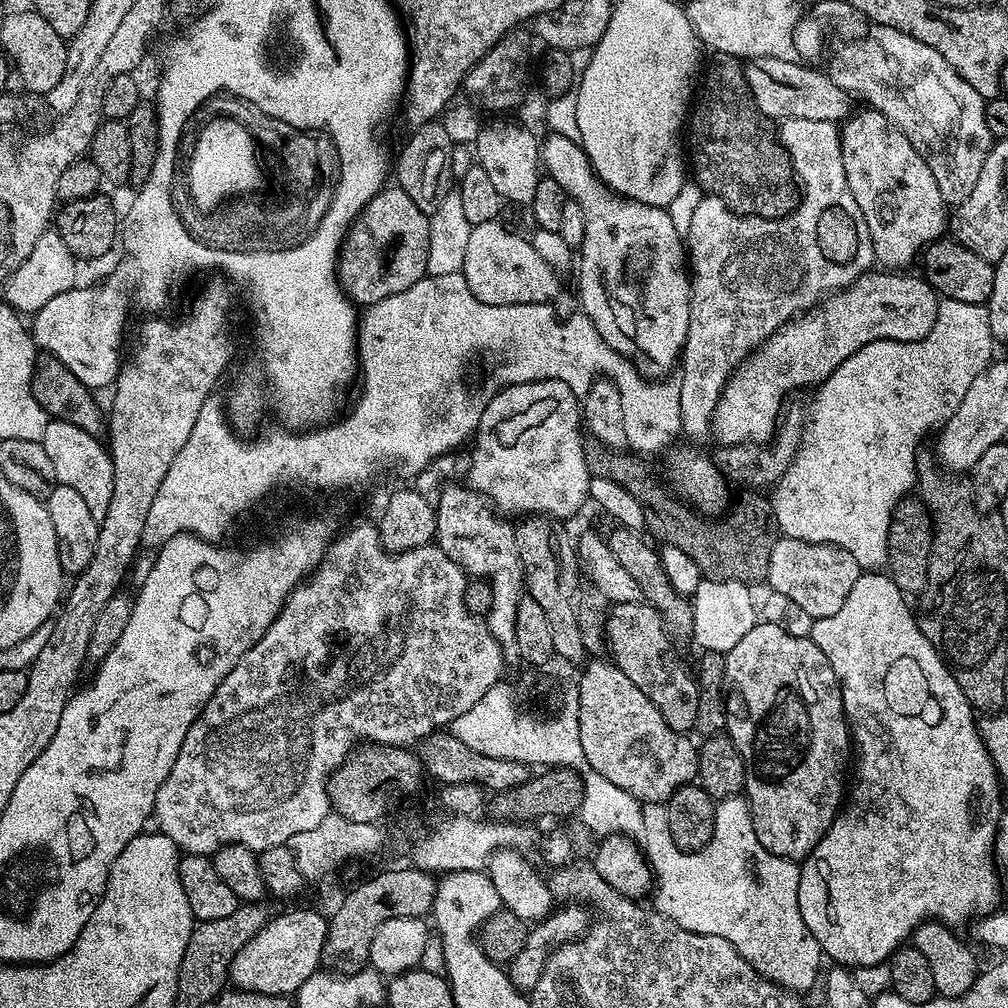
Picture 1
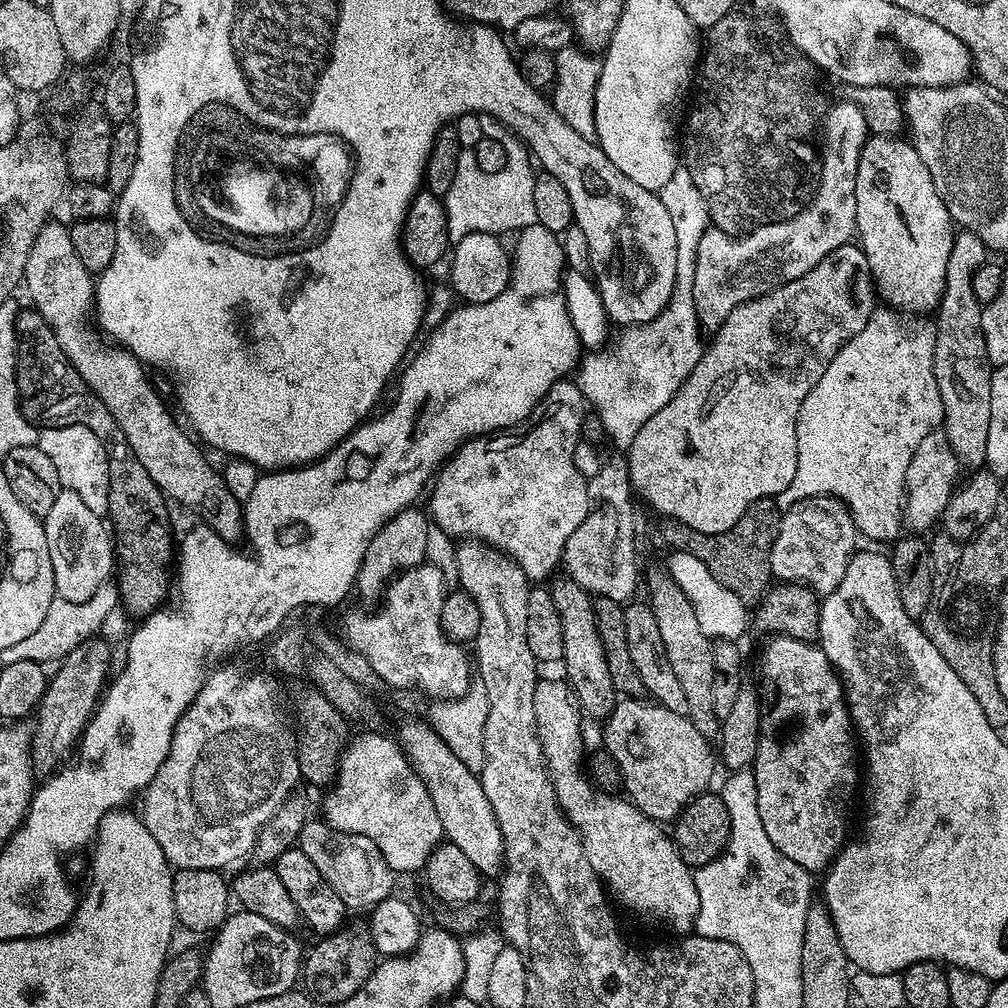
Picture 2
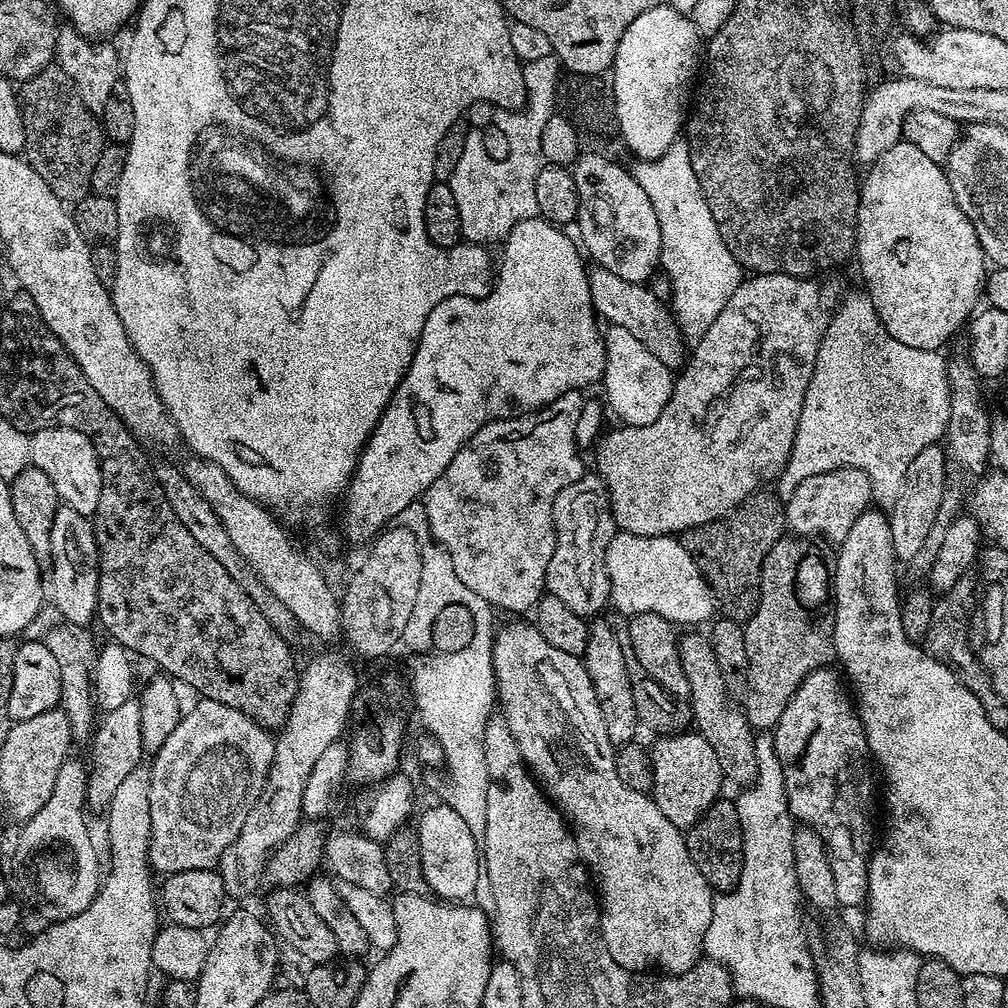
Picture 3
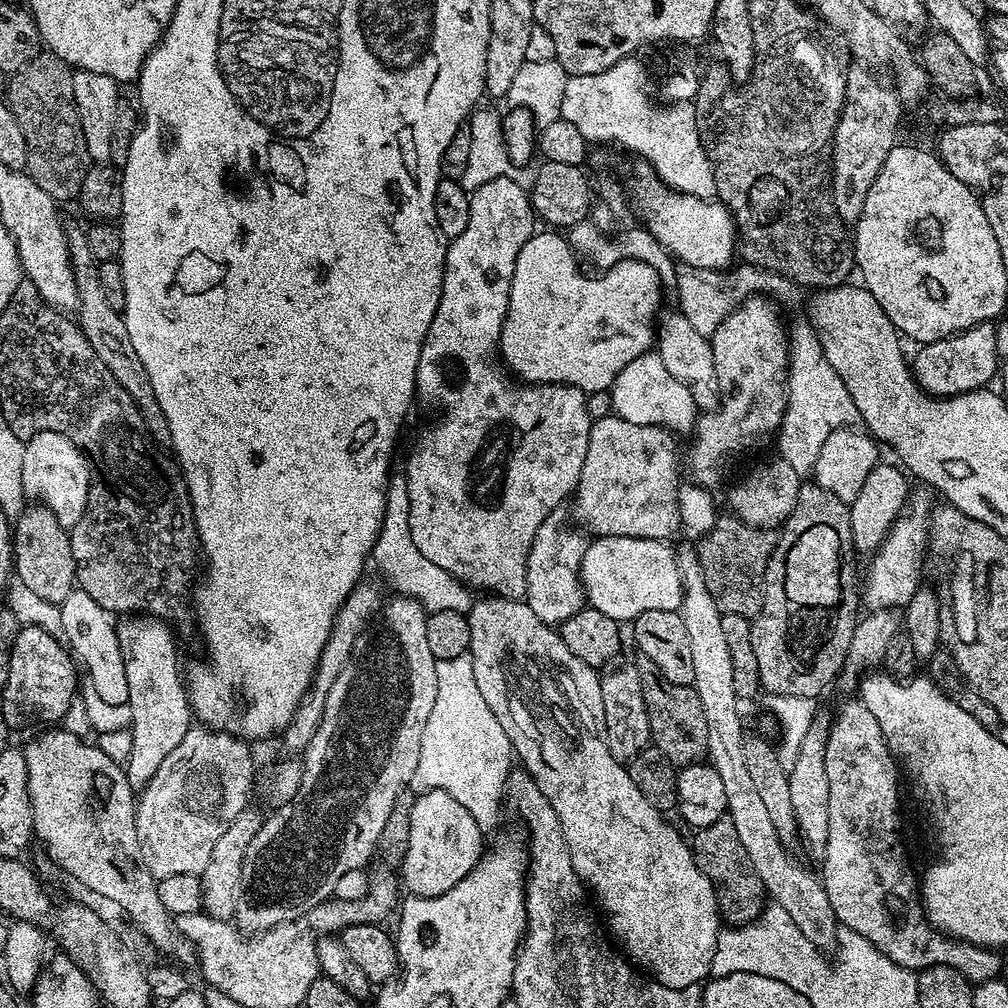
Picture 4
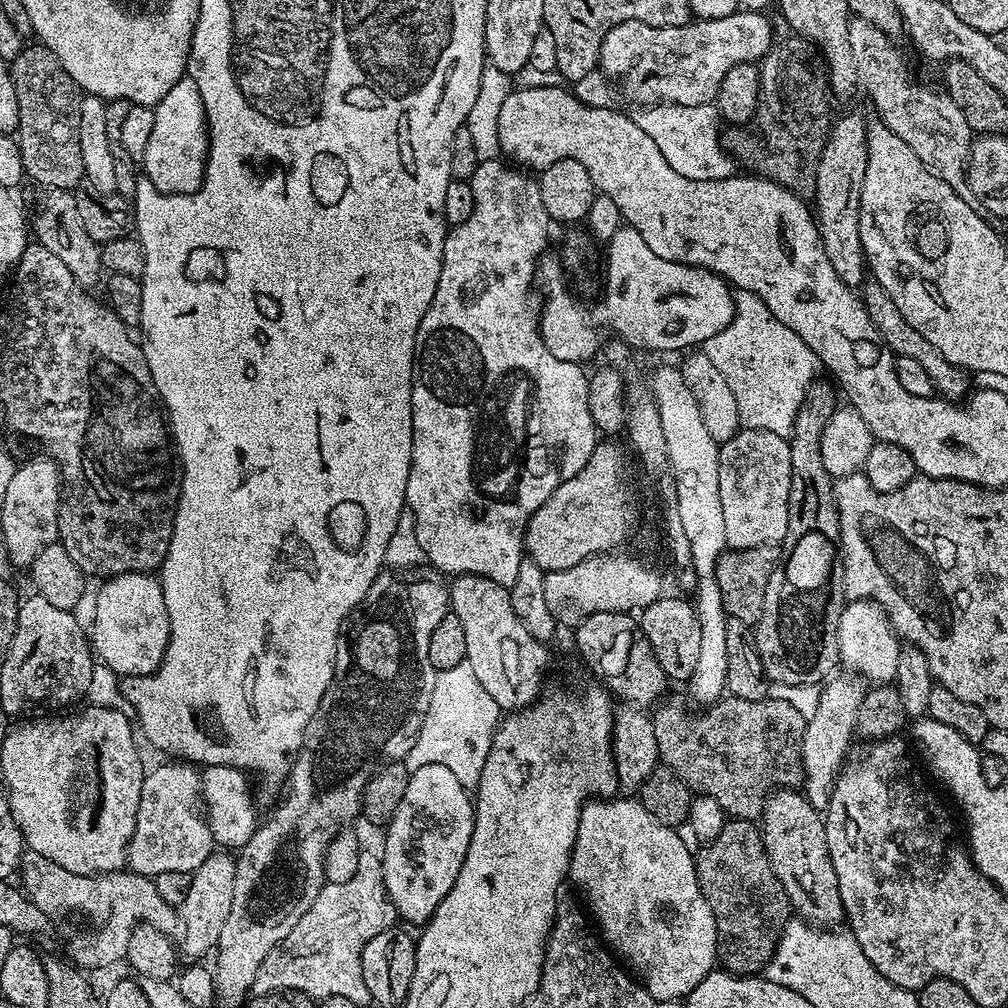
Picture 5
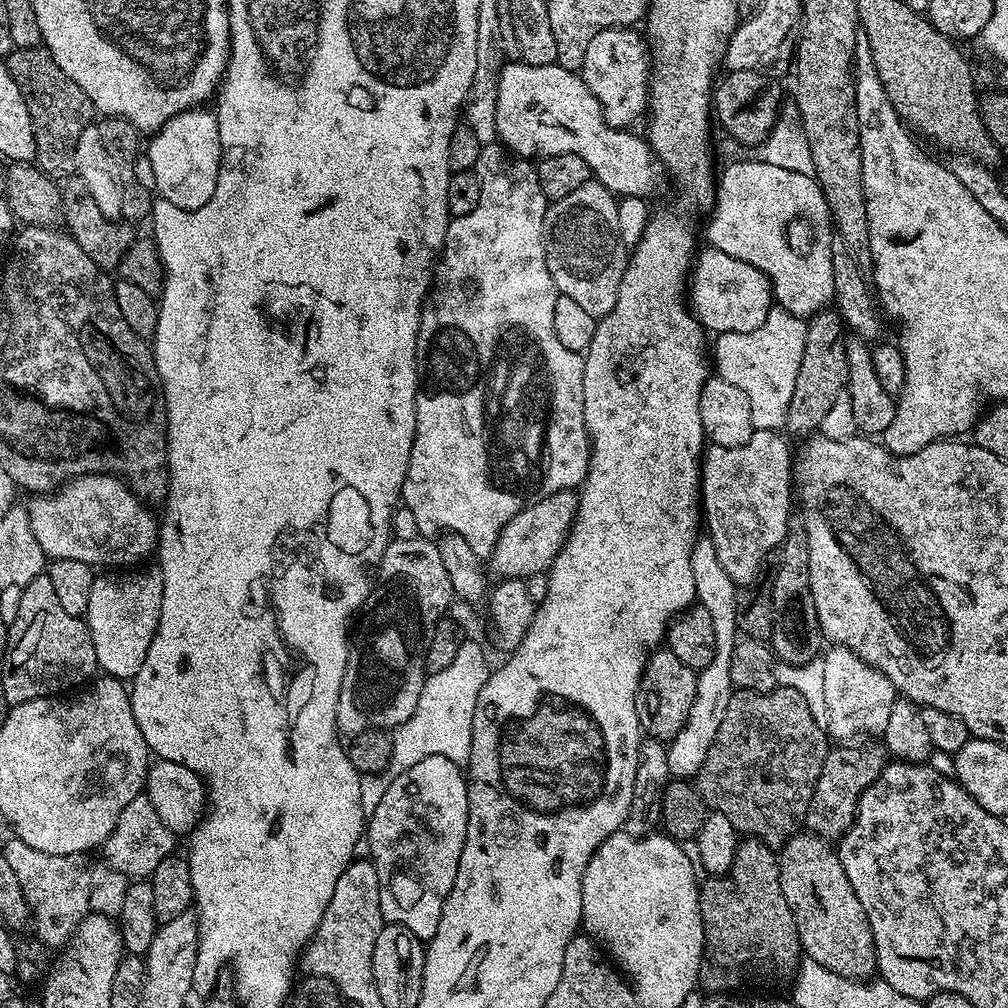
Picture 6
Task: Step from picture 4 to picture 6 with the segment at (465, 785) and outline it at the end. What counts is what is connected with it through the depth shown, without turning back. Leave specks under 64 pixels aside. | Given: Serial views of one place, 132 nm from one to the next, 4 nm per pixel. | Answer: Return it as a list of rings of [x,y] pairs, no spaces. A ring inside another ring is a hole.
[[[462,643],[454,662],[438,673],[429,675],[422,686],[418,706],[408,721],[391,733],[392,753],[386,772],[389,777],[410,770],[422,758],[441,756],[450,758],[450,762],[467,765],[472,745],[472,727],[474,726],[474,706],[478,706],[478,694],[488,680],[488,656],[480,644]]]

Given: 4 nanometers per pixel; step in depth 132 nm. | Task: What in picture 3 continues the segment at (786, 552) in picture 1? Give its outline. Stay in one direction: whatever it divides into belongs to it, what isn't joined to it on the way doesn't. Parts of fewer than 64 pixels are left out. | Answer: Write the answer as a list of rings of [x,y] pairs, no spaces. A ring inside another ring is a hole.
[[[839,468],[802,481],[784,504],[784,518],[787,527],[797,532],[792,531],[797,537],[821,536],[824,540],[839,542],[850,534],[850,526],[854,526],[863,512],[869,511],[872,503],[868,473],[857,468]]]

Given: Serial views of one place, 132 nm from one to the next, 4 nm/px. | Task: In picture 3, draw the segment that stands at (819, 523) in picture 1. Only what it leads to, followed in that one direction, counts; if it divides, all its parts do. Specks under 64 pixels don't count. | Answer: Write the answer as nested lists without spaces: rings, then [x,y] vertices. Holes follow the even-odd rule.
[[[867,291],[852,292],[845,300],[839,301],[838,307],[833,311],[832,320],[828,324],[828,329],[824,332],[822,342],[818,346],[818,358],[814,366],[814,374],[808,383],[806,398],[802,402],[802,414],[798,422],[800,436],[800,476],[805,480],[814,474],[826,474],[830,470],[839,468],[857,468],[868,473],[870,486],[872,487],[873,501],[881,509],[890,510],[895,506],[895,502],[900,494],[900,487],[903,486],[903,479],[906,478],[907,466],[915,457],[926,447],[935,445],[943,441],[944,431],[950,422],[950,402],[952,401],[952,391],[948,385],[948,370],[946,367],[945,357],[940,357],[939,351],[931,352],[930,350],[918,350],[914,346],[902,346],[885,330],[884,325],[880,323],[876,307]]]

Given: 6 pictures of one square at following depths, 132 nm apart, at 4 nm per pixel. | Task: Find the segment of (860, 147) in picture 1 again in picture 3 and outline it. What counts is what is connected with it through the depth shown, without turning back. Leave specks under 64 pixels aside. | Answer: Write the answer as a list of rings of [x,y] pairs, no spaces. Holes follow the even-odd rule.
[[[897,142],[894,146],[890,146],[890,150],[886,150],[886,154],[878,157],[865,172],[868,173],[865,174],[864,180],[862,176],[862,183],[859,185],[860,205],[856,211],[854,253],[854,260],[860,263],[860,272],[864,275],[865,285],[863,284],[863,287],[874,302],[880,323],[895,340],[902,342],[902,346],[914,346],[918,350],[930,350],[931,352],[943,349],[943,344],[959,328],[961,331],[961,328],[967,325],[970,317],[977,311],[976,303],[981,303],[982,300],[982,289],[986,279],[986,267],[984,268],[986,257],[980,248],[976,228],[970,222],[970,218],[966,218],[966,214],[962,214],[962,210],[956,205],[954,190],[950,186],[945,169],[941,165],[935,164],[930,158],[926,158],[926,154],[922,154],[922,150],[918,150],[918,146],[907,142]]]

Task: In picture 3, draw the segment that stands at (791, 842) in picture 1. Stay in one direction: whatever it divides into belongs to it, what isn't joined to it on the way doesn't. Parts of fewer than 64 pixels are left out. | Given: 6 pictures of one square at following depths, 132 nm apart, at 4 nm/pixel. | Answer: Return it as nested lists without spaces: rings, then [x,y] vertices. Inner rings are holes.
[[[831,667],[819,668],[814,670],[805,680],[801,682],[793,696],[786,704],[786,708],[778,718],[778,722],[774,726],[773,740],[778,754],[778,762],[782,766],[782,774],[784,775],[784,789],[786,790],[786,798],[788,799],[788,813],[792,815],[793,821],[799,822],[805,828],[811,828],[823,838],[824,843],[828,846],[828,851],[837,861],[848,859],[852,864],[856,864],[865,859],[864,852],[860,848],[848,848],[851,840],[864,840],[868,836],[868,827],[872,824],[872,772],[874,776],[874,764],[870,759],[868,751],[868,739],[864,733],[864,727],[860,721],[860,717],[854,707],[853,697],[850,695],[849,689],[846,687],[845,681],[842,679],[839,671],[831,672]]]

